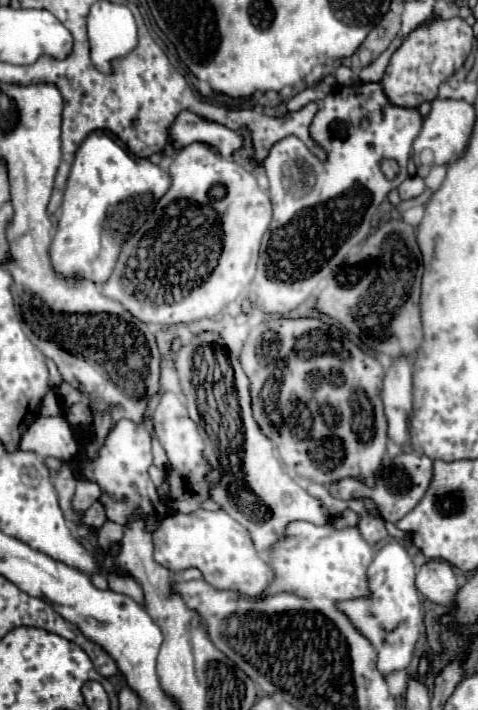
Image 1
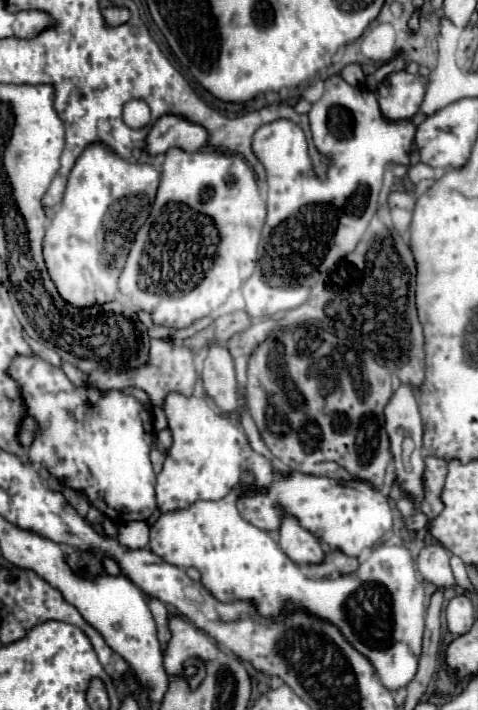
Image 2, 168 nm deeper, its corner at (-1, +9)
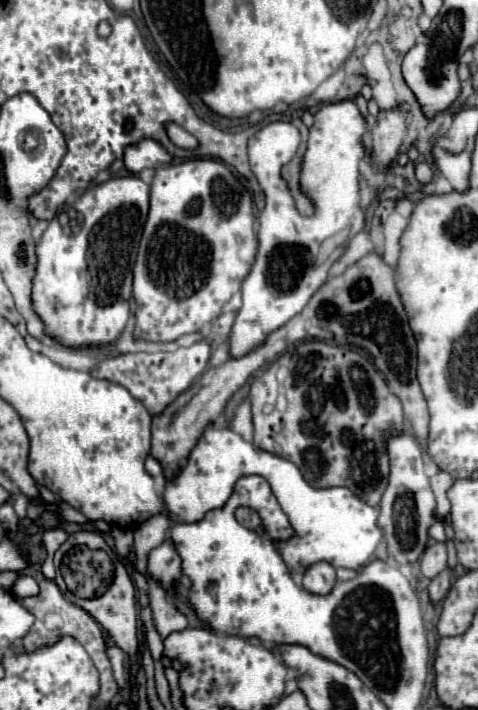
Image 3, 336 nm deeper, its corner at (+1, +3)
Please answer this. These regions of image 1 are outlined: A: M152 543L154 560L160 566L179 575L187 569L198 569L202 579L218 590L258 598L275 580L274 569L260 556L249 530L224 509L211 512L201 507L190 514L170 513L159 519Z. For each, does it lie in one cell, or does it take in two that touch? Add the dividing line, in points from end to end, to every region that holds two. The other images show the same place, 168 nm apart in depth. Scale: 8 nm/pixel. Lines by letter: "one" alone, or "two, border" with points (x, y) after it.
A: one

